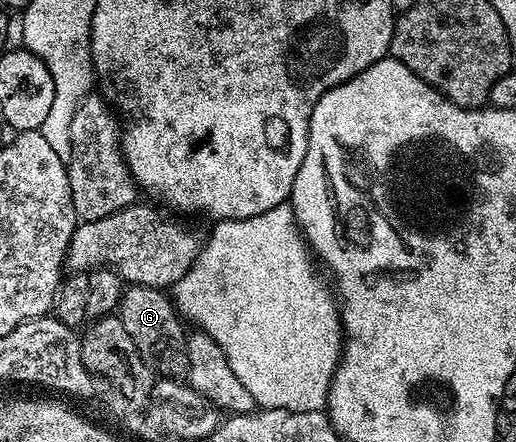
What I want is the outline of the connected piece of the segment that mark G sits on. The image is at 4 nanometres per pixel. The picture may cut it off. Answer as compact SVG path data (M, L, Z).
M127 285L119 301L117 316L125 331L129 331L129 339L133 339L137 355L141 355L160 378L186 378L189 367L188 332L183 329L184 322L179 316L179 310L175 308L174 300L164 290L150 289L144 285Z

